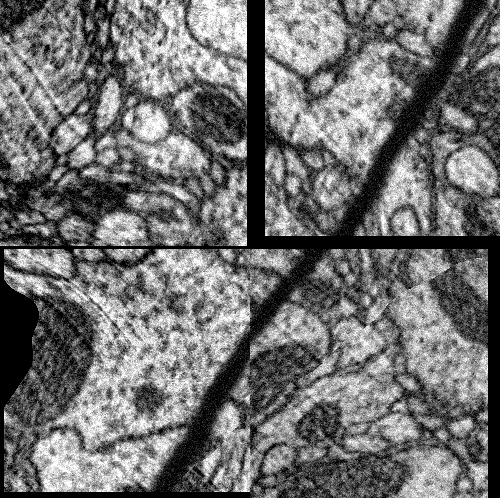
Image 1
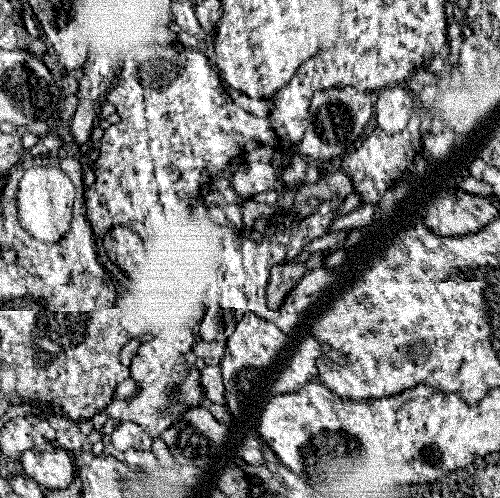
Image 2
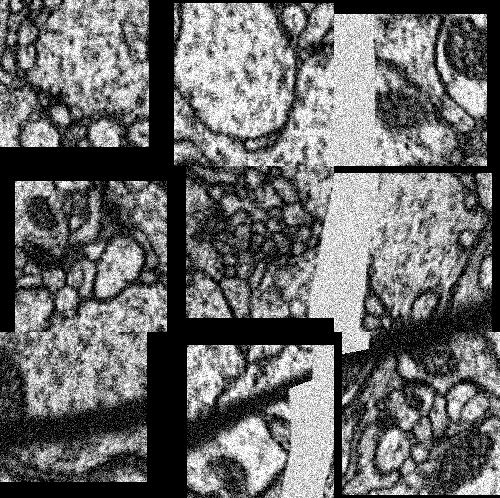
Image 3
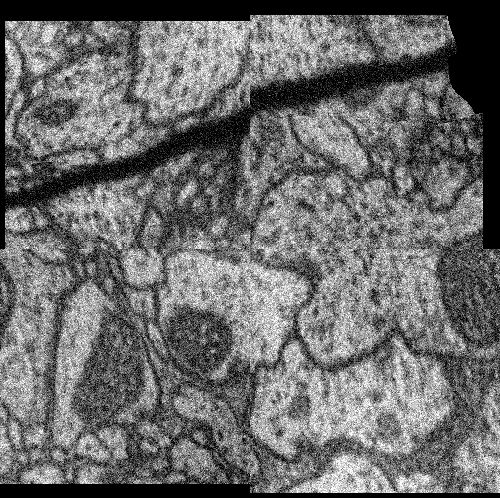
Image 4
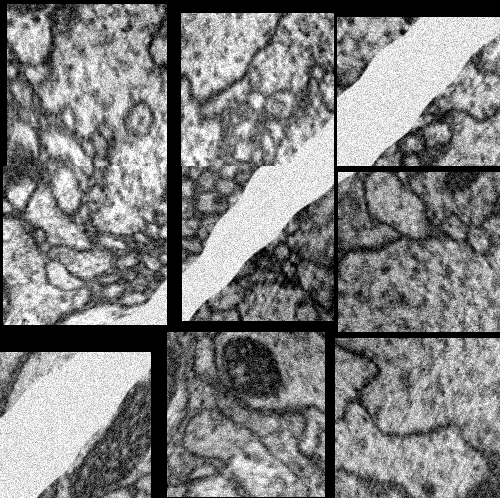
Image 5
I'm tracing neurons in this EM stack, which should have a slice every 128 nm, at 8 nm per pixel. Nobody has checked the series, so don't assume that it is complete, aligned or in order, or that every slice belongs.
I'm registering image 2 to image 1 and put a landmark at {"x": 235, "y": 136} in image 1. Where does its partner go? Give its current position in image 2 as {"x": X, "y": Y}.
{"x": 329, "y": 133}

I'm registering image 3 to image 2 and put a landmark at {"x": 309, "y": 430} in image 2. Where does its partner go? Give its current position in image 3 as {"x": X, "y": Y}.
{"x": 241, "y": 447}

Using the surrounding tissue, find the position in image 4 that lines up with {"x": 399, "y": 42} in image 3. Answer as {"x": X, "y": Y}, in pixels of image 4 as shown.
{"x": 47, "y": 57}

